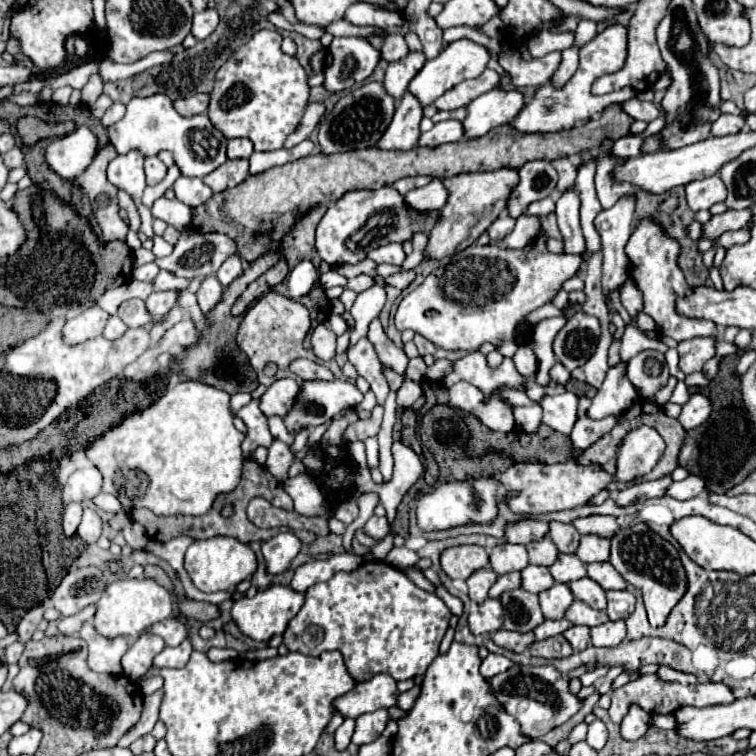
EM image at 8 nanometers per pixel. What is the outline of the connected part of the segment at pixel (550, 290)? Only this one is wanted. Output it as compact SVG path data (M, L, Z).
M544 233L524 249L470 245L466 251L440 263L420 287L400 301L394 317L396 329L412 329L446 351L472 353L486 341L492 345L504 339L514 341L516 323L530 311L550 303L562 283L578 273L580 263L580 255L550 253Z

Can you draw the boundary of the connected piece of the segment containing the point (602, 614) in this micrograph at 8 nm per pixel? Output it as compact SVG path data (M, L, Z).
M574 601L570 605L570 609L566 611L566 619L572 623L572 625L586 625L586 627L596 627L596 625L602 625L608 621L608 615L606 611L598 611L598 609L592 609L588 607L586 603L582 601Z

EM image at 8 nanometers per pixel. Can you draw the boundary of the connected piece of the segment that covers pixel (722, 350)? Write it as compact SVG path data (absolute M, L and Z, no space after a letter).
M646 219L642 221L634 233L630 235L628 239L628 245L626 245L626 255L632 263L632 279L636 281L636 285L640 287L640 291L644 293L644 313L648 313L656 325L658 325L658 333L666 335L666 337L672 337L676 339L678 343L680 341L686 341L686 339L694 339L694 337L712 337L716 341L716 355L714 359L708 361L708 367L704 373L710 381L718 375L718 367L720 367L720 359L726 357L726 355L734 355L736 353L736 345L734 343L726 343L722 339L716 339L718 337L718 325L716 323L710 323L706 319L692 319L692 317L686 317L686 315L678 315L676 311L676 299L686 295L688 291L688 285L684 281L684 273L680 271L676 259L678 259L678 243L674 239L670 239L664 229L654 223L652 219Z

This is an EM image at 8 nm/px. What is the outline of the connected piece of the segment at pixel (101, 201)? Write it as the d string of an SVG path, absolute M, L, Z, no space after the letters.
M106 145L90 163L90 167L72 179L74 185L78 185L90 199L94 217L104 233L104 241L124 241L128 227L118 217L118 199L116 199L116 187L106 179L106 165L116 157L116 151L112 145Z

